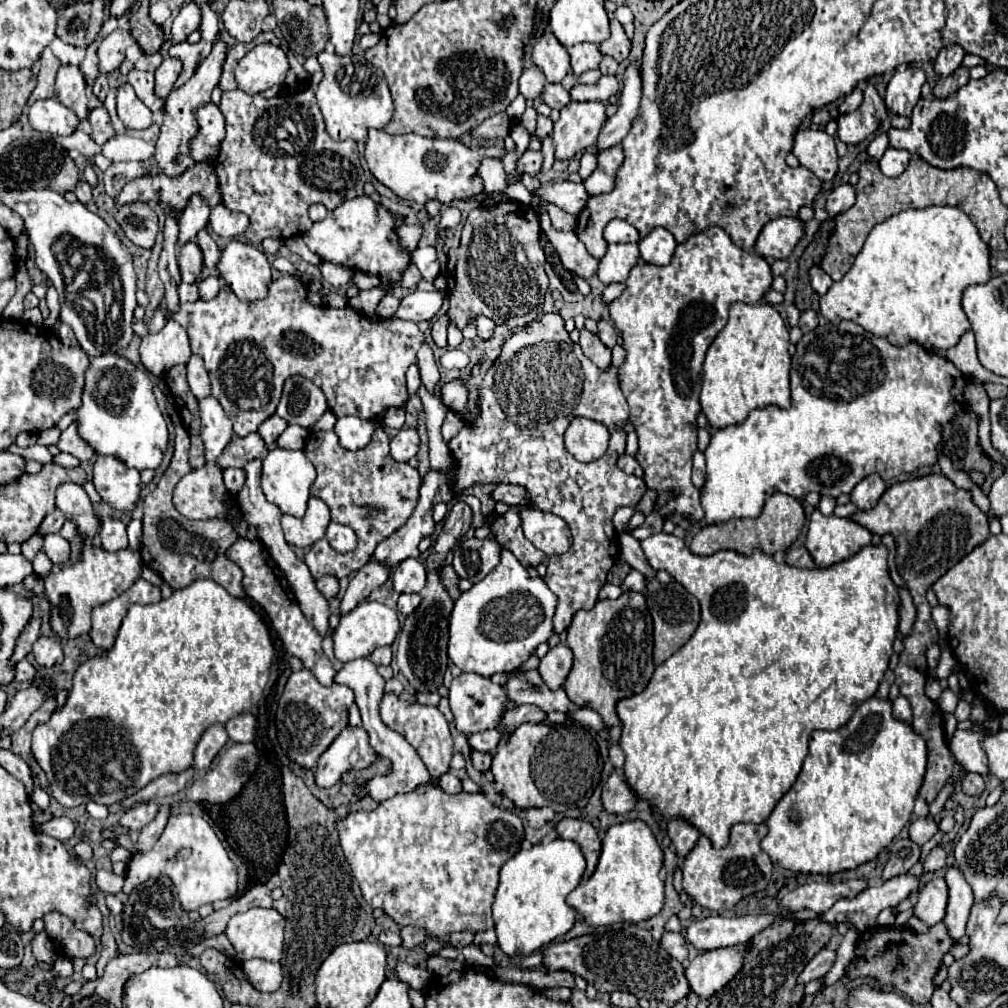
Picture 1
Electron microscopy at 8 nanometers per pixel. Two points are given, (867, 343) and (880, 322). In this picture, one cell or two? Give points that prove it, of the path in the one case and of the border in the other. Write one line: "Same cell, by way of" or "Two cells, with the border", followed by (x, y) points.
Two cells, with the border (849, 321), (855, 322), (862, 326), (862, 328), (869, 330), (874, 336), (887, 338), (888, 342), (898, 347)

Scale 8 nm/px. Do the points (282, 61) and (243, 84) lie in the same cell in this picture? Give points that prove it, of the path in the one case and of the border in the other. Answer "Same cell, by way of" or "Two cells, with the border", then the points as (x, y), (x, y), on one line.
Same cell, by way of (273, 70)

